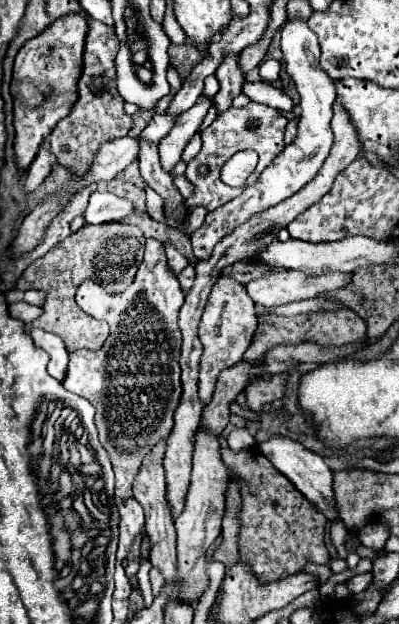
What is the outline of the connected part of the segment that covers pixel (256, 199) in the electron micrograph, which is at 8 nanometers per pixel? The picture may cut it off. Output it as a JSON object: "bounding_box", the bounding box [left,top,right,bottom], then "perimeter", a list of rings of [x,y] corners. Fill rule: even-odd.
{"bounding_box":[190,19,334,259],"perimeter":[[[292,19],[282,29],[282,55],[286,61],[286,71],[294,79],[296,89],[300,93],[300,121],[298,121],[298,135],[296,139],[278,153],[278,157],[264,169],[258,181],[244,189],[240,197],[228,201],[226,205],[210,211],[200,229],[196,229],[190,237],[192,251],[196,259],[208,259],[214,247],[230,235],[238,225],[246,223],[250,217],[278,205],[286,197],[294,195],[302,189],[310,179],[316,177],[324,159],[332,147],[332,103],[334,103],[334,81],[322,73],[320,69],[320,43],[312,29],[308,29],[304,19]]]}

